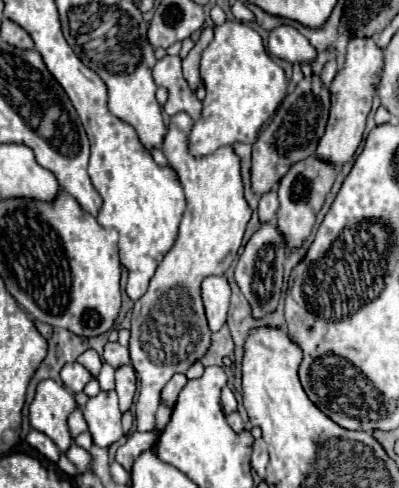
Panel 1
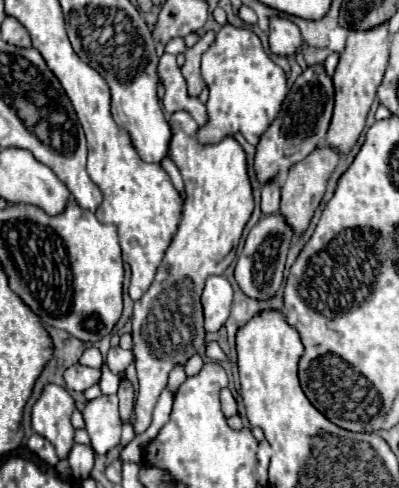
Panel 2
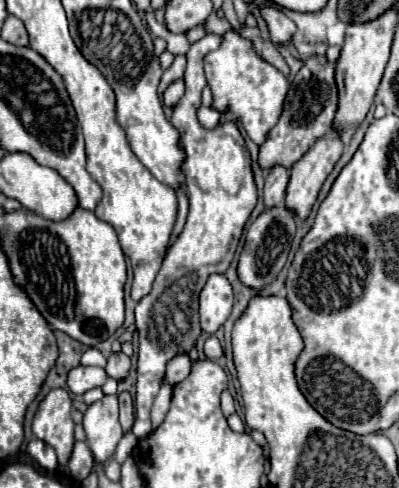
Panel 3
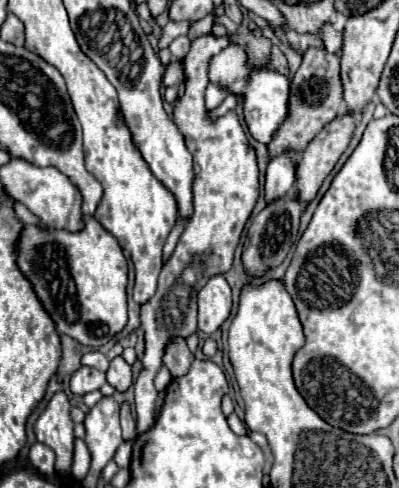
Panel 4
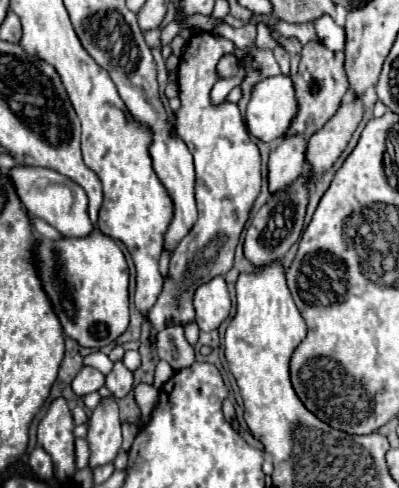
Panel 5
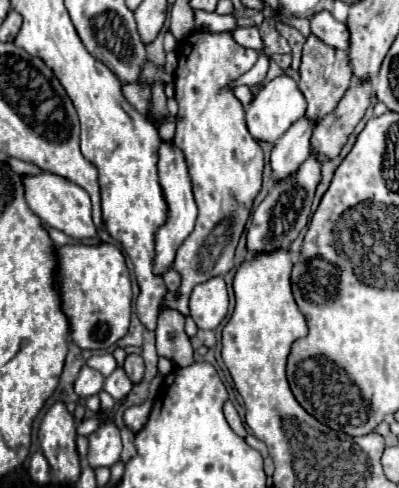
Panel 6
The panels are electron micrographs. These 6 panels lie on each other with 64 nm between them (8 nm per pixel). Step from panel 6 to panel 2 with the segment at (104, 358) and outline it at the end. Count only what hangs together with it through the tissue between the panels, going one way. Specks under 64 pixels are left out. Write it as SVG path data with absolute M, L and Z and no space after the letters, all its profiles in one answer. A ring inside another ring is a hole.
M88 346L86 352L84 352L82 358L80 358L80 364L82 364L82 366L90 366L90 368L100 368L100 366L104 364L104 358L102 358L102 354L100 354L98 348Z

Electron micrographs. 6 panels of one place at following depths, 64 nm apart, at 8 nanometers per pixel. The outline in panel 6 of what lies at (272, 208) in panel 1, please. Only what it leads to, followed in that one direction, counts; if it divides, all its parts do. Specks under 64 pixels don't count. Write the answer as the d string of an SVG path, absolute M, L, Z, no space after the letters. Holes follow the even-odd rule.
M302 116L284 132L284 136L280 136L280 140L276 140L270 156L276 180L280 180L280 176L288 176L288 172L296 172L296 168L300 168L300 164L308 158L314 126L314 120Z

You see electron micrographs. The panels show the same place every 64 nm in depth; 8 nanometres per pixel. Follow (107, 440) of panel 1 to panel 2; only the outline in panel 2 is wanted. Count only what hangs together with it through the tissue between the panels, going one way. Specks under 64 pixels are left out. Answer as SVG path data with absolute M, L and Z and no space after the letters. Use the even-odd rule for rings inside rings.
M100 396L90 400L84 408L86 432L96 454L106 454L118 446L122 434L122 422L118 416L118 396Z

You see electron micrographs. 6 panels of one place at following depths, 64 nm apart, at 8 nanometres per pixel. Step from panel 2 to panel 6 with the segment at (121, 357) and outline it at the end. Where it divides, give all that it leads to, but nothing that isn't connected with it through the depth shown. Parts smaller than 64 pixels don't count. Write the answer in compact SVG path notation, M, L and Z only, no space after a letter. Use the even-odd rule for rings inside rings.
M116 368L104 382L104 390L114 398L114 400L120 400L124 398L130 390L132 390L132 382L130 378L126 376L126 372L122 368Z

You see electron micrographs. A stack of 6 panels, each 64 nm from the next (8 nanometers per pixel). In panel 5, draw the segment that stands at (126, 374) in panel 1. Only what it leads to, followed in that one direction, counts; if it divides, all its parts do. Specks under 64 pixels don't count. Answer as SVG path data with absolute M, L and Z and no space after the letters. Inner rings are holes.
M122 424L122 436L124 436L124 444L122 444L122 450L130 450L130 446L132 446L132 440L136 438L136 432L138 432L138 428L134 426L134 424Z

